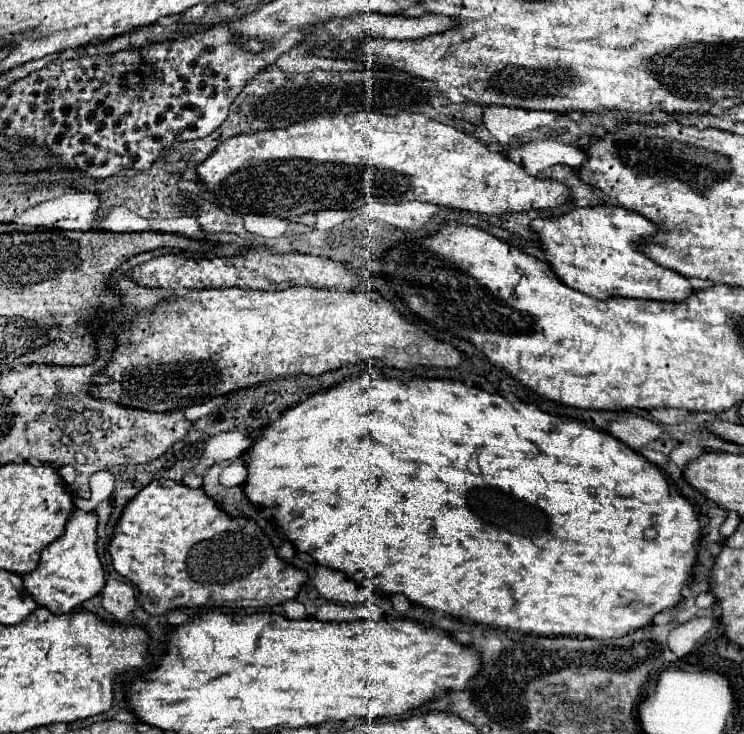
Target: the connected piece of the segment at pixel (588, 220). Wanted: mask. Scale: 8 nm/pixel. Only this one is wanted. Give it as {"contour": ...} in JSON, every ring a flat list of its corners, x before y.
{"contour":[[620,206,576,208,554,218,532,220,532,228,540,234,546,260,562,282,592,298,628,296,658,302,682,302,694,288,688,278,670,268,662,268,644,254,642,240,656,236,658,226,640,214]]}

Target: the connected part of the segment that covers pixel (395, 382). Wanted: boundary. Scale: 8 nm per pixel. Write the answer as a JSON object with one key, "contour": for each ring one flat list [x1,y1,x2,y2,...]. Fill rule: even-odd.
{"contour":[[367,366,359,374,352,374,348,378,344,378,340,384,330,386,326,392,316,392,312,396,308,396,304,402,288,408,272,426,258,430,256,434,250,432,254,436,254,444,248,448,248,478,244,482,244,492,248,496,248,500,252,500,252,504,260,504,260,506,268,506,274,508,274,518,276,524,284,530,284,534,294,542,294,546,300,552,310,554,318,564,328,566,332,570,344,572,350,580,364,584,364,586,378,586,382,588,386,594,404,594,410,602,422,604,426,608,432,610,442,610,448,612,450,616,464,616,470,618,478,624,488,624,492,628,504,628,504,630,518,630,518,632,534,632,540,636,550,636,550,634,560,634,560,636,588,636,588,638,598,638,598,640,606,640,606,638,620,638,624,634,628,634,630,630,638,630,644,628,648,624,652,624,652,618,668,608,678,606,684,598,682,598,682,588,688,584,692,568,698,560,698,542,702,538,702,528,700,528,700,516,698,512,692,508,690,502,672,502,674,498,685,498,678,492,677,486,670,482,669,478,656,466,652,464,648,458,644,458,640,452,632,450,630,446,626,446,624,442,620,442,618,438,614,438,612,434,608,434,606,430,596,430,596,428,588,428,586,424,578,422,578,420,564,420,560,416,552,416,548,412,542,412,536,404,530,402,508,402,504,396,500,394,488,394,486,390,478,388,478,386,466,386,464,382,452,382,452,380,442,380,442,378,422,378,422,376,412,376,412,378,386,378,378,368],[654,528,658,532,658,536,654,540,646,540,644,538,644,530]]}

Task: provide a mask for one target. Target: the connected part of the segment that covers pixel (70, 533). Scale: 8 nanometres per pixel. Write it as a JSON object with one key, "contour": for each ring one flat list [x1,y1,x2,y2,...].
{"contour":[[76,510,66,524,66,532,42,550,40,566,24,576,26,590,40,606,50,608,52,612,70,612,104,588,106,572,96,552,96,526,98,516,94,512]]}

